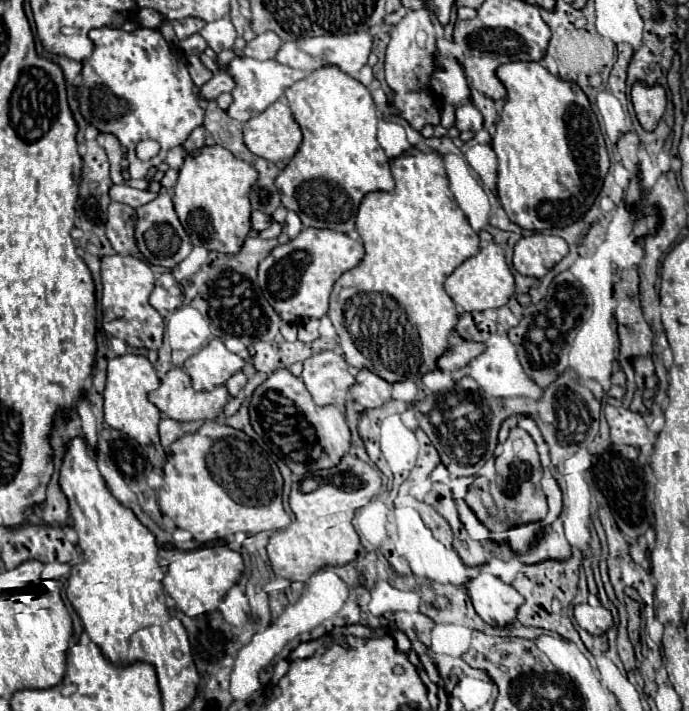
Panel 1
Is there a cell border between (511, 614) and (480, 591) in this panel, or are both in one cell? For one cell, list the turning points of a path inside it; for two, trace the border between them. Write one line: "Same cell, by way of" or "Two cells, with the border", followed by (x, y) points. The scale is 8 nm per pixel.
Same cell, by way of (496, 601)

